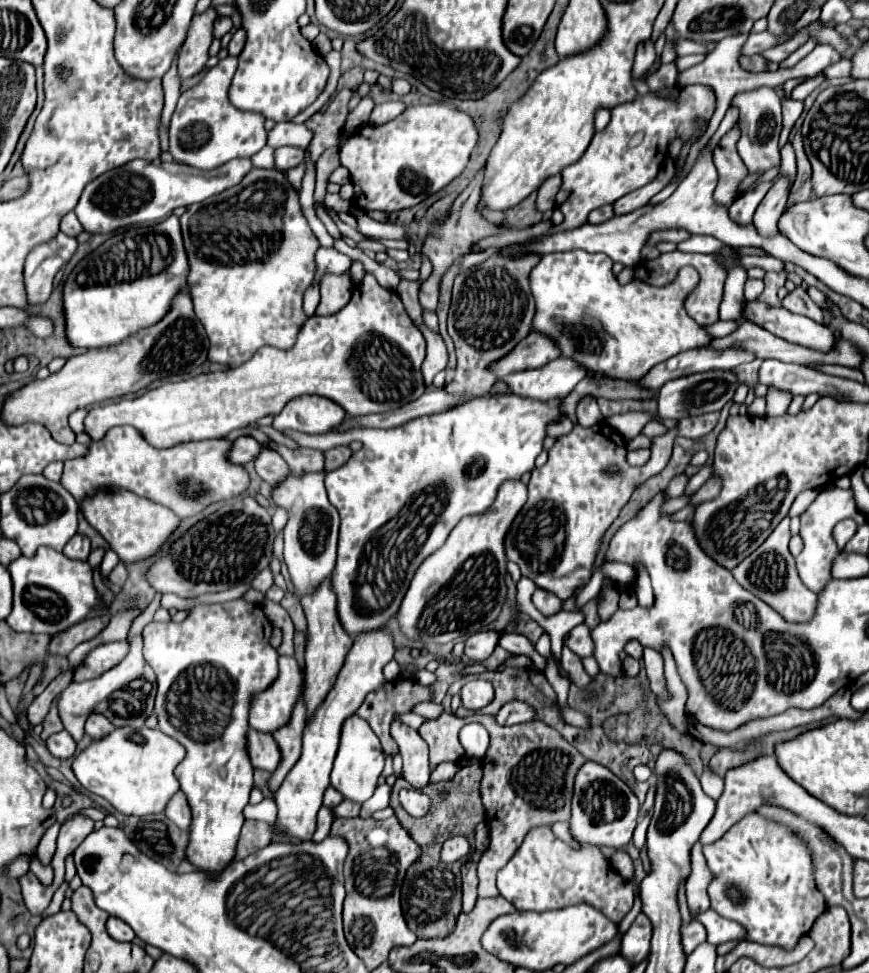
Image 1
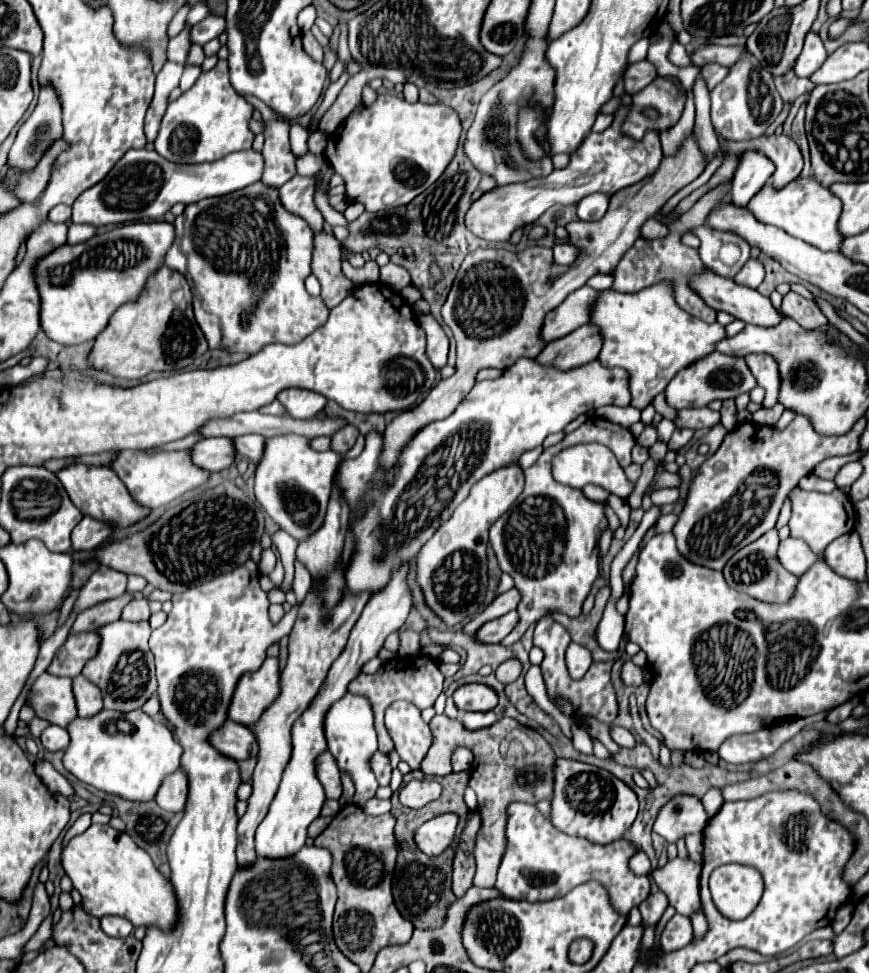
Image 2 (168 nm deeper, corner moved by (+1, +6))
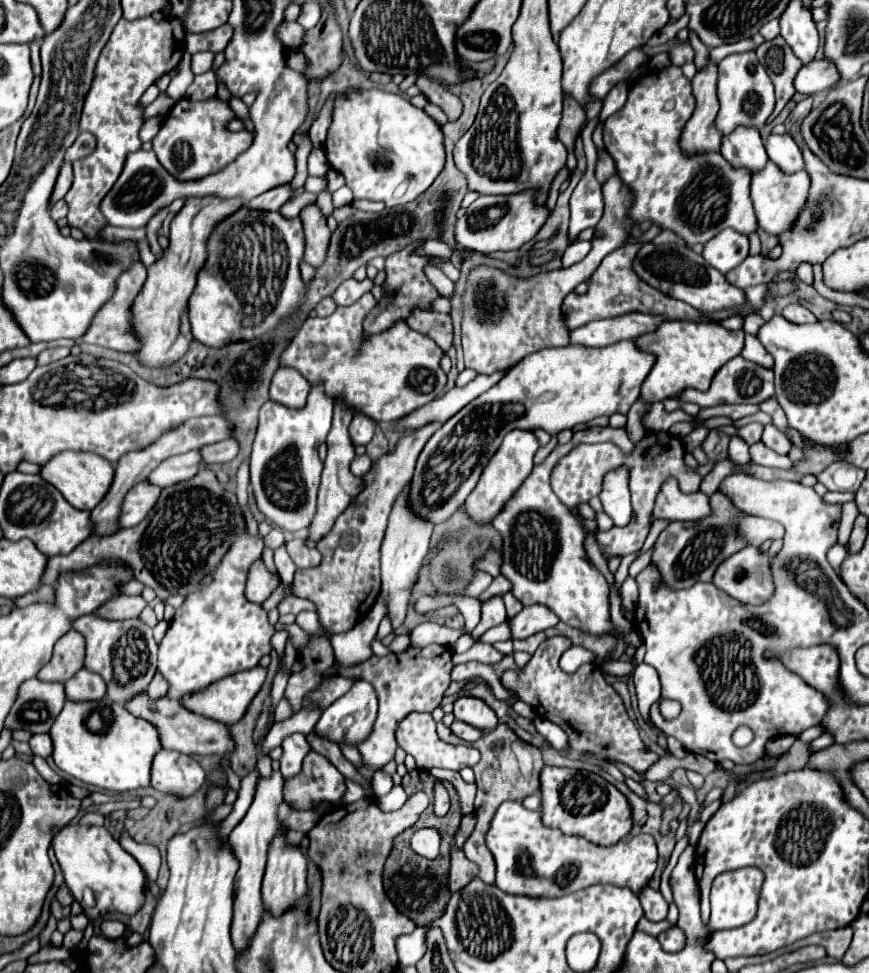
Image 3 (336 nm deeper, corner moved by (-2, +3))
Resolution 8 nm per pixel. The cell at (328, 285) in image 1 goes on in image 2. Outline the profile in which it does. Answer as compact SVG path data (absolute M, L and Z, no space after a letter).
M314 231L312 273L322 285L320 297L328 309L346 299L354 289L354 283L340 269L340 241L332 233Z

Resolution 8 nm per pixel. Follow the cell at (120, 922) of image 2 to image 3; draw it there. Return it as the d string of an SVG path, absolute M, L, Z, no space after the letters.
M107 920L101 924L101 932L107 938L121 938L125 934L125 930L127 930L127 926L119 920Z

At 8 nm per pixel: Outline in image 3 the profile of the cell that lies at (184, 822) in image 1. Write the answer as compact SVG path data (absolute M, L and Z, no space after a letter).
M161 750L151 768L151 786L161 794L171 794L179 800L193 796L205 782L203 768L187 754Z

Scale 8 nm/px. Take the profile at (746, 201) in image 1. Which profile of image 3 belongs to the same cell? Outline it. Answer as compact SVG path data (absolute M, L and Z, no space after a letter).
M737 128L733 134L723 136L721 154L733 168L745 168L751 174L763 170L769 160L757 128Z

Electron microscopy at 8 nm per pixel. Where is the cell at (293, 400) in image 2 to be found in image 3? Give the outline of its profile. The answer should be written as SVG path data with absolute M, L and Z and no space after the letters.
M279 368L271 382L271 400L289 408L303 408L307 404L311 386L293 368Z

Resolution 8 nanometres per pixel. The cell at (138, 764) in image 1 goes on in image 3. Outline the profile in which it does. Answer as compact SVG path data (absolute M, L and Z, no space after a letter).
M107 700L99 702L71 702L63 706L63 712L57 716L53 728L51 728L51 738L53 738L53 760L55 764L75 776L77 780L103 788L103 790L113 790L113 792L133 792L139 788L151 786L151 760L155 758L155 752L161 752L163 746L159 744L159 730L143 720L127 712L125 706L113 704Z

